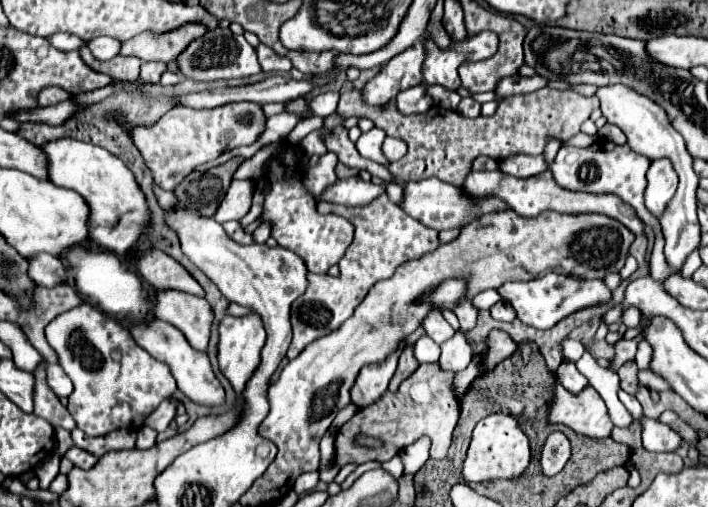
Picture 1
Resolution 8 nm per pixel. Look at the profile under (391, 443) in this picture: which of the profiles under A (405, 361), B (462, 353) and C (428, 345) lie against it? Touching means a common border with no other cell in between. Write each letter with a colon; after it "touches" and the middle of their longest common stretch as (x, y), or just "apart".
A: touches (403, 380)
B: touches (445, 369)
C: touches (429, 362)

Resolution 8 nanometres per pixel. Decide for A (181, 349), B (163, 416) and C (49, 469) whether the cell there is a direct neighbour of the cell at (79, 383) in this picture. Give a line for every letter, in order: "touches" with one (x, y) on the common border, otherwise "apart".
A: touches (154, 357)
B: touches (153, 410)
C: apart

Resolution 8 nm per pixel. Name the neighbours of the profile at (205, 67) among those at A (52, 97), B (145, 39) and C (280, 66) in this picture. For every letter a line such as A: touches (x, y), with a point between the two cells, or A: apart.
A: apart
B: touches (188, 45)
C: touches (258, 61)

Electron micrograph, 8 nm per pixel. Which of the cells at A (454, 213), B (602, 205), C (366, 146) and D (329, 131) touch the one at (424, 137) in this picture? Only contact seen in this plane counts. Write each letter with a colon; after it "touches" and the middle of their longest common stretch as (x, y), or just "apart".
A: touches (436, 178)
B: touches (466, 177)
C: touches (382, 128)
D: touches (393, 174)

